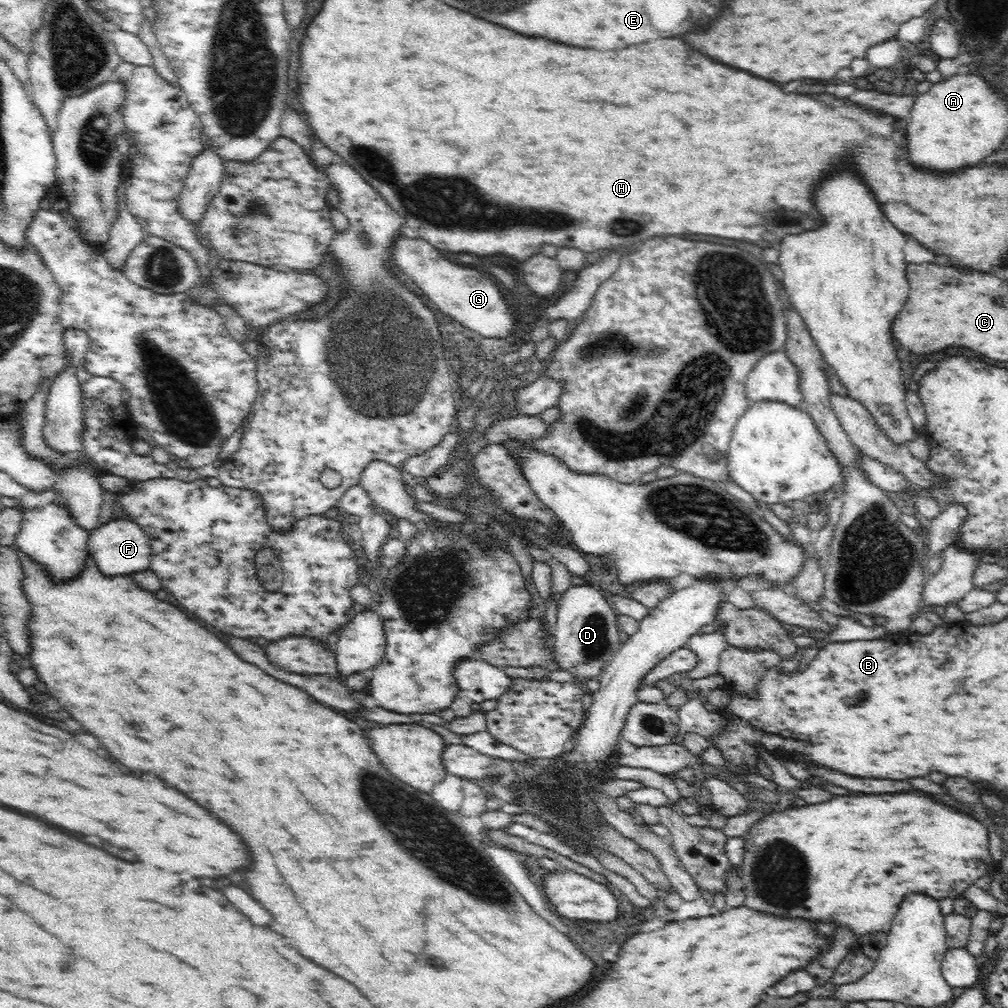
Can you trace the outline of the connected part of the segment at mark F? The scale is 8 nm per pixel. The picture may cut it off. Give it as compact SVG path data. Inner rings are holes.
M112 520L106 526L88 532L88 551L97 568L107 575L134 575L151 569L149 554L152 553L151 539L132 520Z

